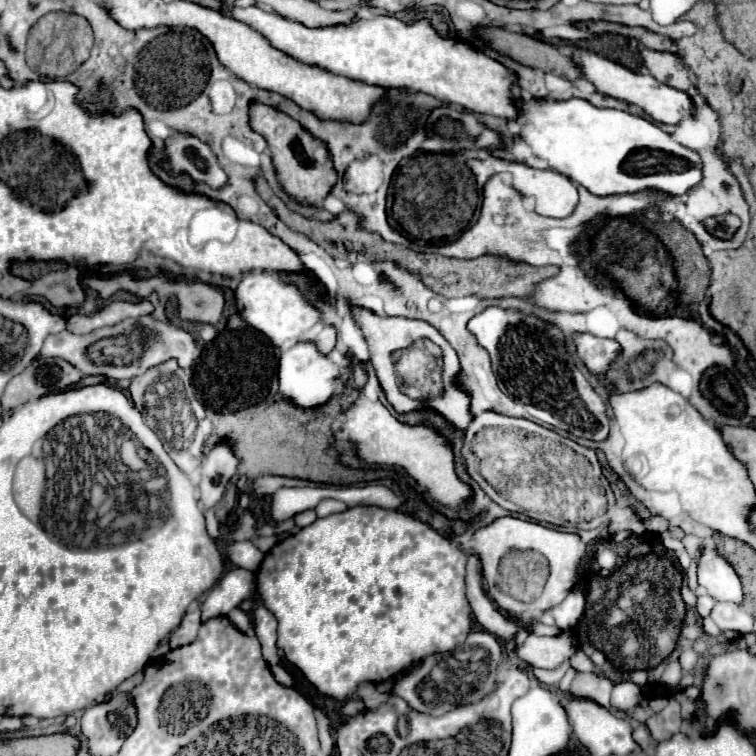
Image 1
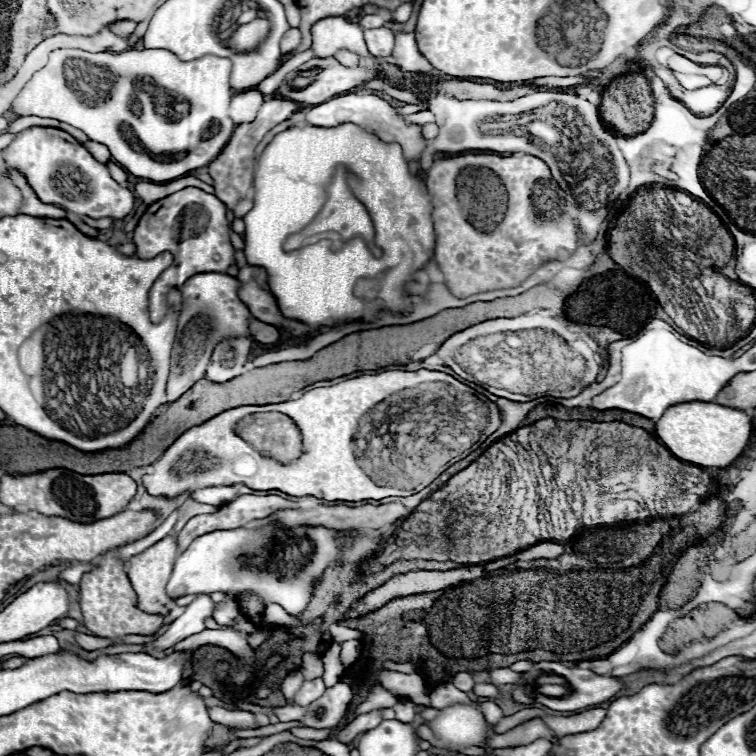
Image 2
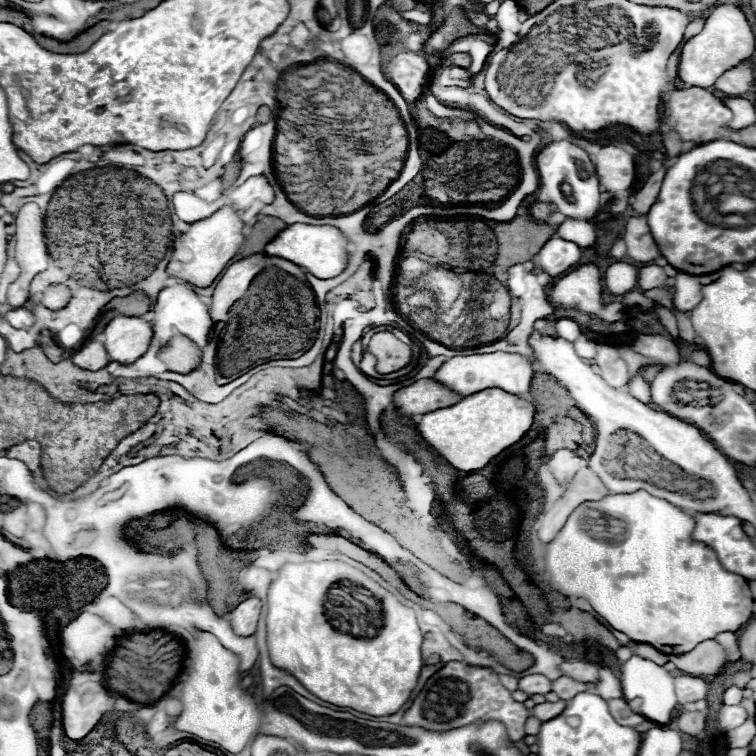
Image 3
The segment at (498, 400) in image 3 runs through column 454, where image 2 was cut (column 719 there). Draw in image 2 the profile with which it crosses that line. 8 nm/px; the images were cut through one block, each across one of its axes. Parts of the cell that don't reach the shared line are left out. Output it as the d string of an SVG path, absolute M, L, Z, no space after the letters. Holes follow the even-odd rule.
M682 402L670 406L656 422L656 434L664 446L680 460L706 466L728 468L748 446L752 432L752 416L744 410L714 402Z

